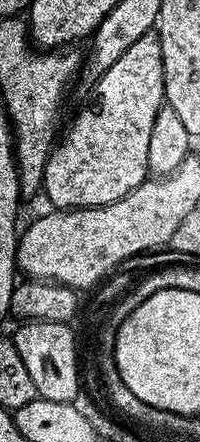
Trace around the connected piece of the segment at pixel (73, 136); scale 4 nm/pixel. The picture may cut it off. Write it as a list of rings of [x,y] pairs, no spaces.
[[[157,34],[140,37],[124,54],[93,84],[90,100],[78,111],[70,123],[66,136],[53,144],[44,169],[42,191],[58,209],[79,207],[103,207],[112,201],[120,201],[132,189],[145,183],[150,167],[148,165],[148,141],[156,115],[164,106],[164,61]]]

